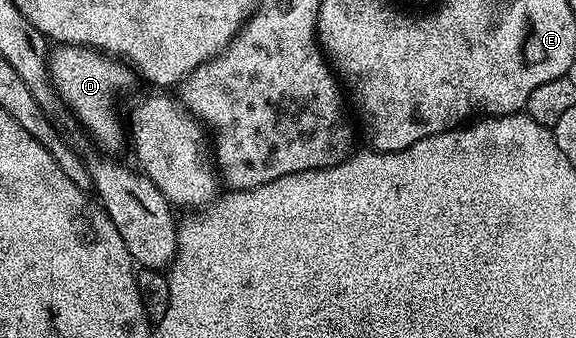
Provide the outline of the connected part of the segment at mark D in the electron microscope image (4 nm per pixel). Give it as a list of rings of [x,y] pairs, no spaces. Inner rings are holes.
[[[59,45],[50,52],[49,66],[51,69],[51,84],[55,86],[55,94],[63,101],[64,107],[79,121],[79,126],[86,131],[92,144],[103,153],[119,153],[125,147],[125,123],[119,120],[119,107],[115,98],[122,91],[127,91],[134,85],[137,75],[126,62],[116,61],[112,56],[94,50],[90,47],[73,47]]]

